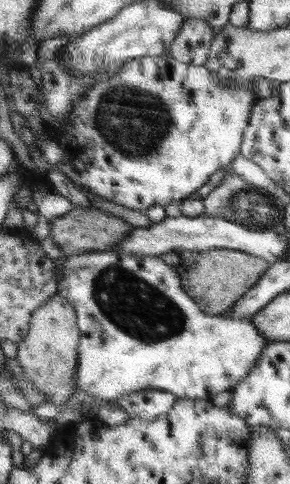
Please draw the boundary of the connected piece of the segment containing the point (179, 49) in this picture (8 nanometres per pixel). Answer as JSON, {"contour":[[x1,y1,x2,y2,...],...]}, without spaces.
{"contour":[[186,17,170,44,168,54,187,65,204,65,214,35,214,30,207,21]]}

